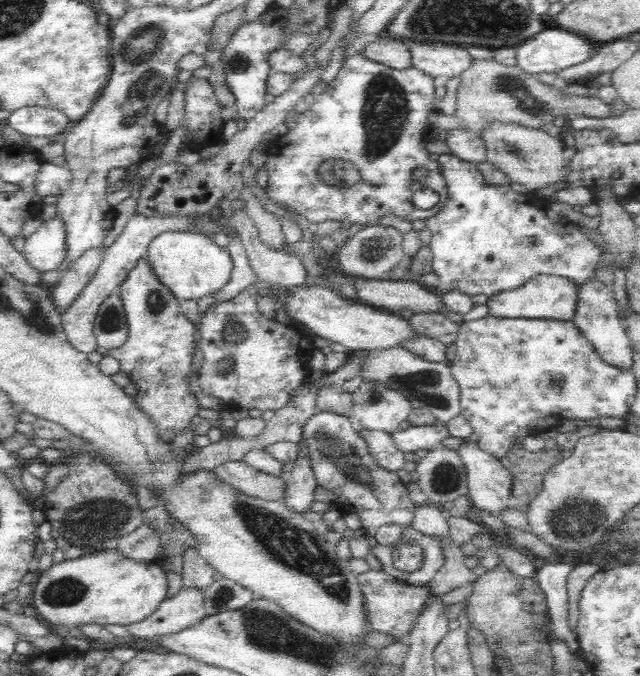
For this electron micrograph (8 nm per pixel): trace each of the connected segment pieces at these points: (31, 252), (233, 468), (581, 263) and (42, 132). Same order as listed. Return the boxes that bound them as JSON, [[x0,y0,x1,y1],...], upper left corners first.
[[22,215,66,270],[214,461,287,502],[426,154,602,297],[5,106,70,138]]

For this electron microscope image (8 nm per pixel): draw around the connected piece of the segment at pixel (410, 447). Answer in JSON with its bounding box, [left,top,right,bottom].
[391,426,450,452]

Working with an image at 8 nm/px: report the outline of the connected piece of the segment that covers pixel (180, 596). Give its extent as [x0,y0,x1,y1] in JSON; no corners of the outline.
[126,587,206,639]

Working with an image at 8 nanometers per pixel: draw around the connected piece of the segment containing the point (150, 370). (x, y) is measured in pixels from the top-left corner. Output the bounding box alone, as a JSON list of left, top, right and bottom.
[109,256,200,444]

